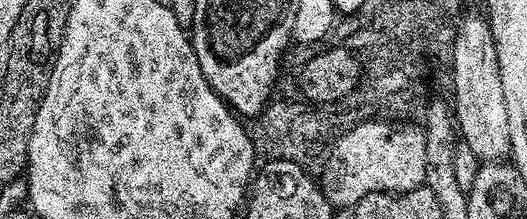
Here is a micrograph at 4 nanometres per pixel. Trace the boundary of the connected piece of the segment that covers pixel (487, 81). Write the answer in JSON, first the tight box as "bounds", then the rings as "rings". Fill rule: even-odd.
{"bounds":[451,16,509,162],"rings":[[[469,16],[456,25],[453,52],[453,96],[451,107],[463,143],[471,146],[478,161],[497,162],[509,156],[507,106],[503,103],[503,82],[499,82],[499,58],[488,19]]]}

